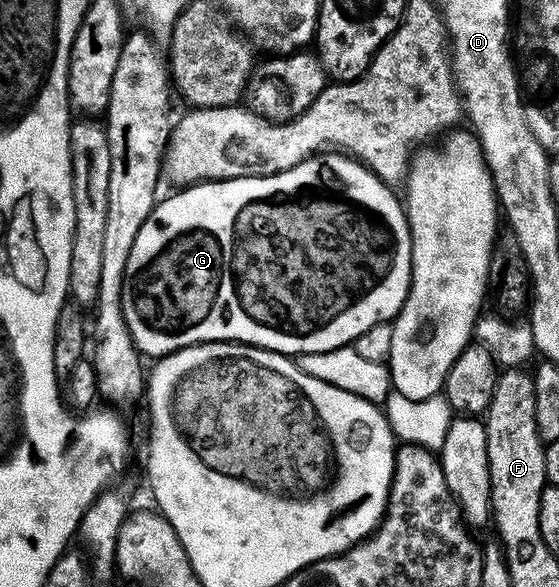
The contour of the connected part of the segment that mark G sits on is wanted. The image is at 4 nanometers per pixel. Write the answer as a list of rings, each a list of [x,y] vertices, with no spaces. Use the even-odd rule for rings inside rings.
[[[328,154],[325,160],[309,158],[281,172],[269,172],[260,176],[236,176],[226,180],[209,180],[181,187],[173,196],[159,201],[152,213],[142,222],[130,256],[126,258],[126,270],[122,282],[122,314],[130,330],[130,338],[145,357],[159,358],[176,352],[190,344],[210,340],[239,340],[256,348],[268,348],[271,352],[283,352],[295,358],[306,352],[329,352],[351,345],[370,326],[387,324],[395,320],[402,310],[412,285],[412,232],[408,229],[408,213],[405,205],[391,192],[389,185],[379,179],[367,164],[348,154]]]

